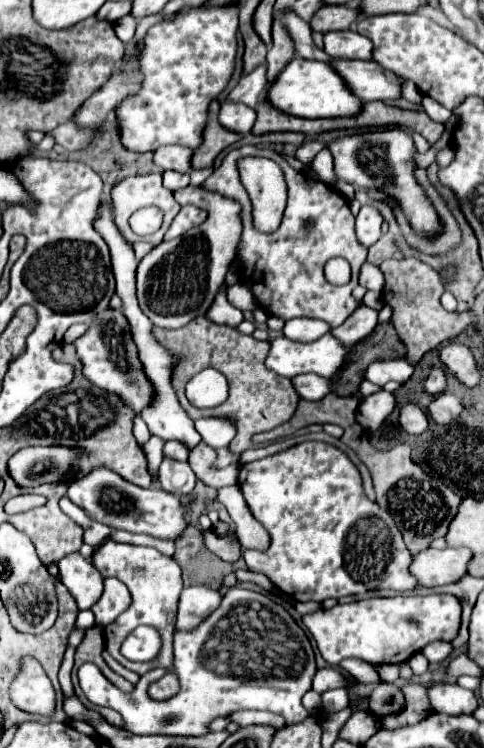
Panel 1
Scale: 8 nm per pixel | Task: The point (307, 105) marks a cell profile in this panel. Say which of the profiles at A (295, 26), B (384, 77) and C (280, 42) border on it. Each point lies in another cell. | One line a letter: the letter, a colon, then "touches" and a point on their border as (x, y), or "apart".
A: touches (312, 59)
B: touches (345, 83)
C: touches (282, 68)

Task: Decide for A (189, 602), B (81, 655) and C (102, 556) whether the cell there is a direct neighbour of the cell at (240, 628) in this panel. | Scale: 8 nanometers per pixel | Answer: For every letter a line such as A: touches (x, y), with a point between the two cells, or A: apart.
A: touches (204, 618)
B: touches (107, 678)
C: touches (174, 673)

